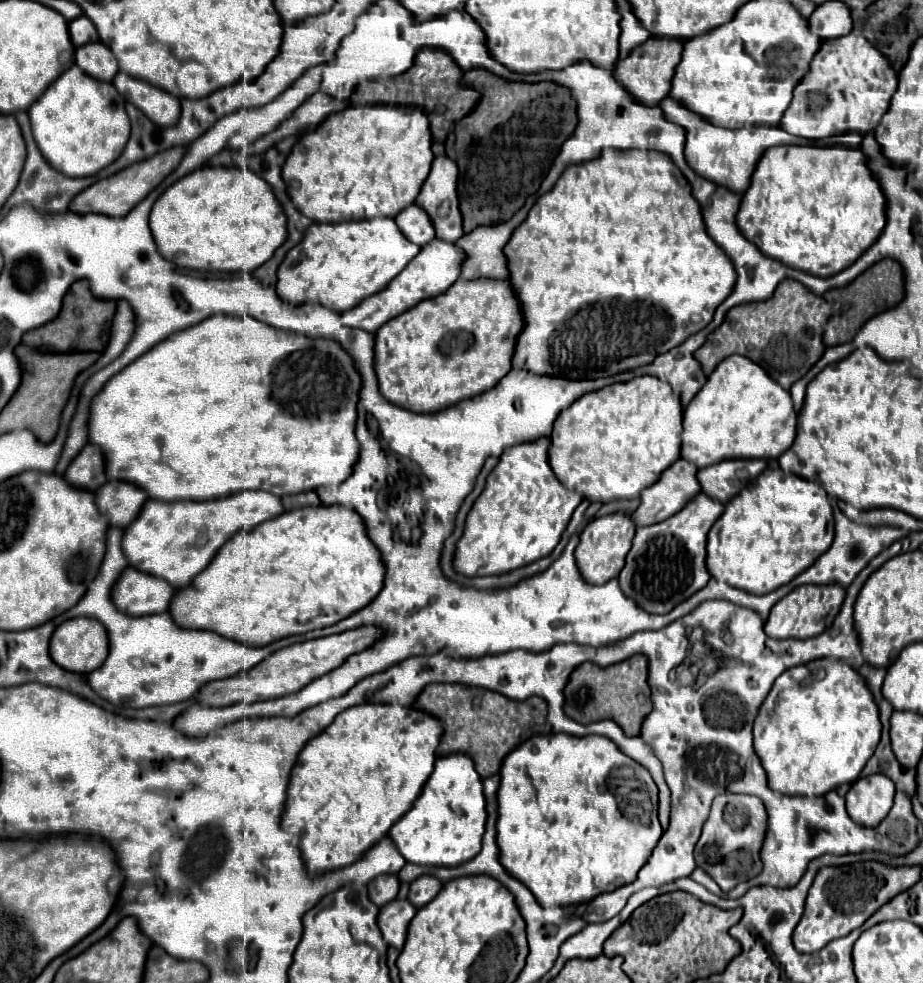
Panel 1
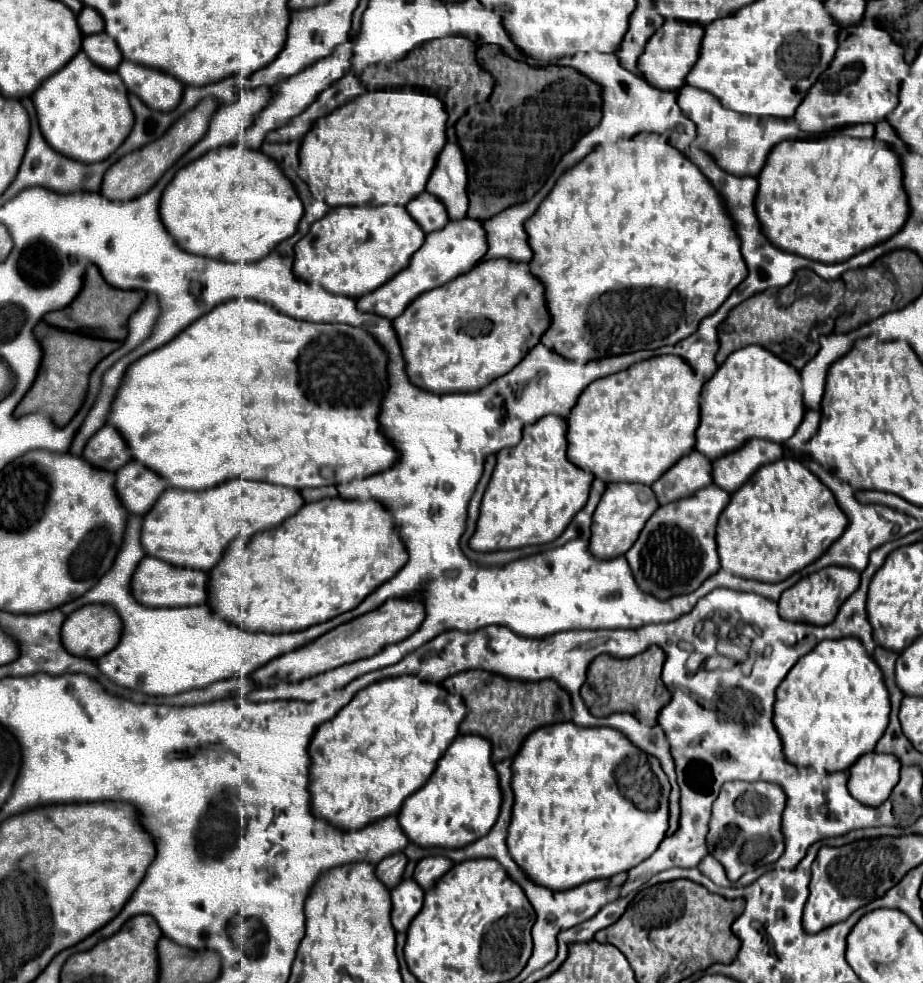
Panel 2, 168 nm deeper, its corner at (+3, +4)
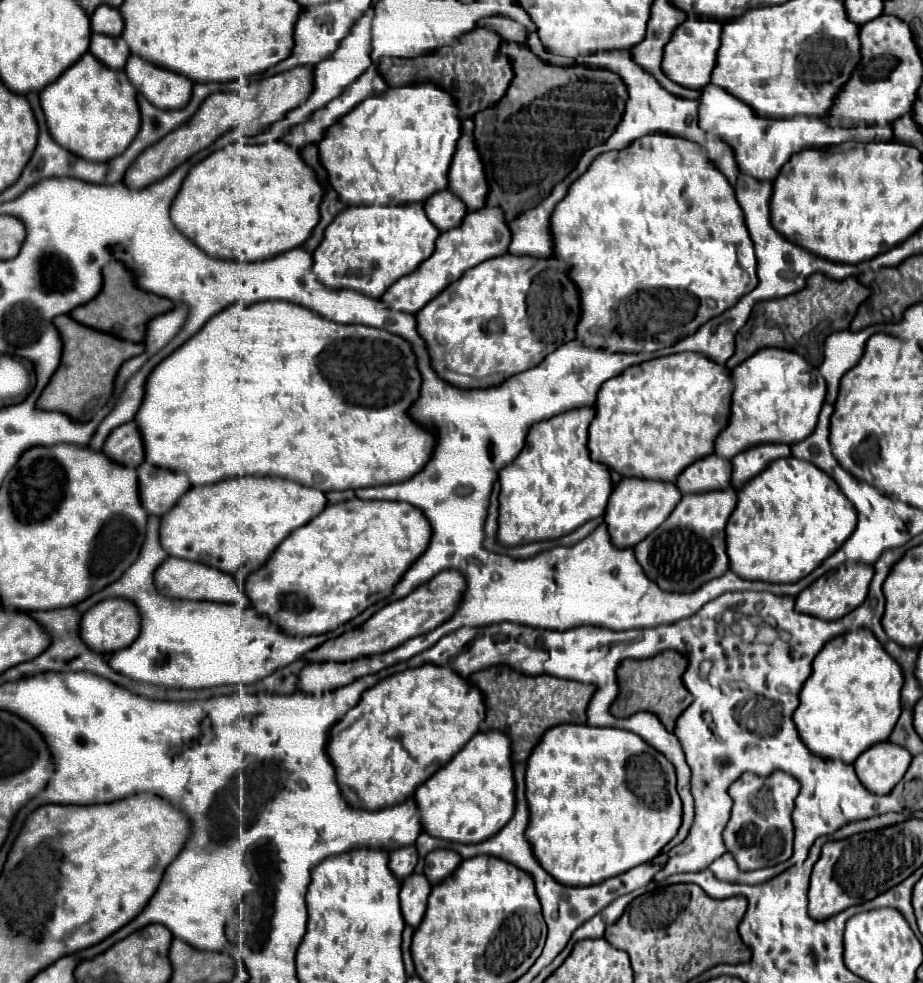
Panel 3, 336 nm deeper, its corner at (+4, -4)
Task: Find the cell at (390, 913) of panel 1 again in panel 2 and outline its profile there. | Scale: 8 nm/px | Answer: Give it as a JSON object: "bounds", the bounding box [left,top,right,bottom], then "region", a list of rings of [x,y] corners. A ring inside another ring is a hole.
{"bounds":[391,877,423,933],"region":[[[413,877],[403,879],[395,889],[391,889],[391,901],[393,901],[393,913],[391,913],[393,927],[405,933],[413,917],[423,907],[423,889]]]}

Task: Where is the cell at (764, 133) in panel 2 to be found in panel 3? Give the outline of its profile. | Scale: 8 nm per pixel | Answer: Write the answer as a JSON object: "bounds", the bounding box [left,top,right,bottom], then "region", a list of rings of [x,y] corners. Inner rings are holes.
{"bounds":[698,85,892,181],"region":[[[706,85],[700,95],[698,105],[698,127],[702,131],[716,133],[718,139],[722,139],[726,145],[732,147],[736,165],[742,173],[758,179],[758,181],[774,181],[778,177],[780,167],[790,159],[792,153],[798,149],[810,149],[810,147],[826,147],[826,145],[838,145],[844,141],[858,141],[858,143],[870,143],[870,141],[890,141],[892,139],[892,127],[890,125],[874,125],[864,129],[838,129],[832,127],[826,117],[794,117],[794,119],[764,119],[758,117],[748,105],[726,93],[724,89],[716,85]]]}

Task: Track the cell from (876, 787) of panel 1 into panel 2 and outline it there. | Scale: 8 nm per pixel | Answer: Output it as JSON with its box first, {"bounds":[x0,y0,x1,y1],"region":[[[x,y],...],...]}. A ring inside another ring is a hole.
{"bounds":[849,753,899,807],"region":[[[865,753],[849,769],[851,795],[871,807],[881,805],[899,781],[899,759],[891,753]]]}

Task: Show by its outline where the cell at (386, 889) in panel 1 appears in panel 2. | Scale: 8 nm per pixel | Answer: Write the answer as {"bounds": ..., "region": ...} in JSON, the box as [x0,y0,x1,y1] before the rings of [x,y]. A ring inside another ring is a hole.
{"bounds":[377,853,407,889],"region":[[[395,853],[391,857],[385,857],[379,865],[377,865],[377,877],[389,887],[393,889],[395,885],[399,885],[403,871],[407,867],[407,855],[405,853]]]}

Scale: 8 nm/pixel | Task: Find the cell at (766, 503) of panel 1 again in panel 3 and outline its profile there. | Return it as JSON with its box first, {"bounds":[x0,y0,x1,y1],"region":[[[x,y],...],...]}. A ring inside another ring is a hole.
{"bounds":[726,457,856,583],"region":[[[796,457],[772,461],[766,471],[750,479],[738,491],[738,503],[726,523],[726,553],[730,571],[748,581],[796,583],[812,573],[852,535],[856,527],[856,511],[852,503],[838,491],[836,483],[812,463]]]}

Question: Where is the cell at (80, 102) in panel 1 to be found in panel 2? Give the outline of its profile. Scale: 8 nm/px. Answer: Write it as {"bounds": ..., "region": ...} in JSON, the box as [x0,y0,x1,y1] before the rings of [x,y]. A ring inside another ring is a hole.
{"bounds":[33,51,133,163],"region":[[[79,51],[59,73],[51,75],[33,93],[37,119],[43,137],[55,151],[83,163],[107,159],[127,139],[133,127],[127,89],[117,71],[99,69]]]}

